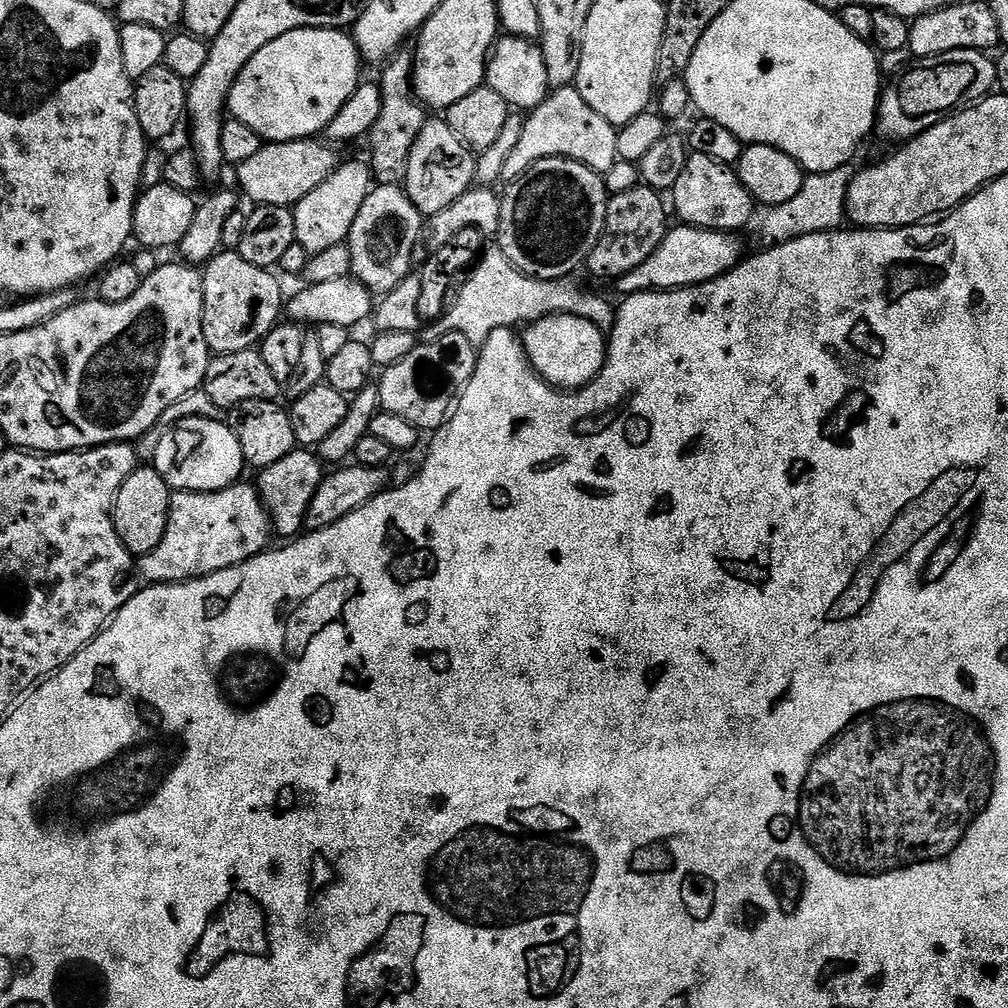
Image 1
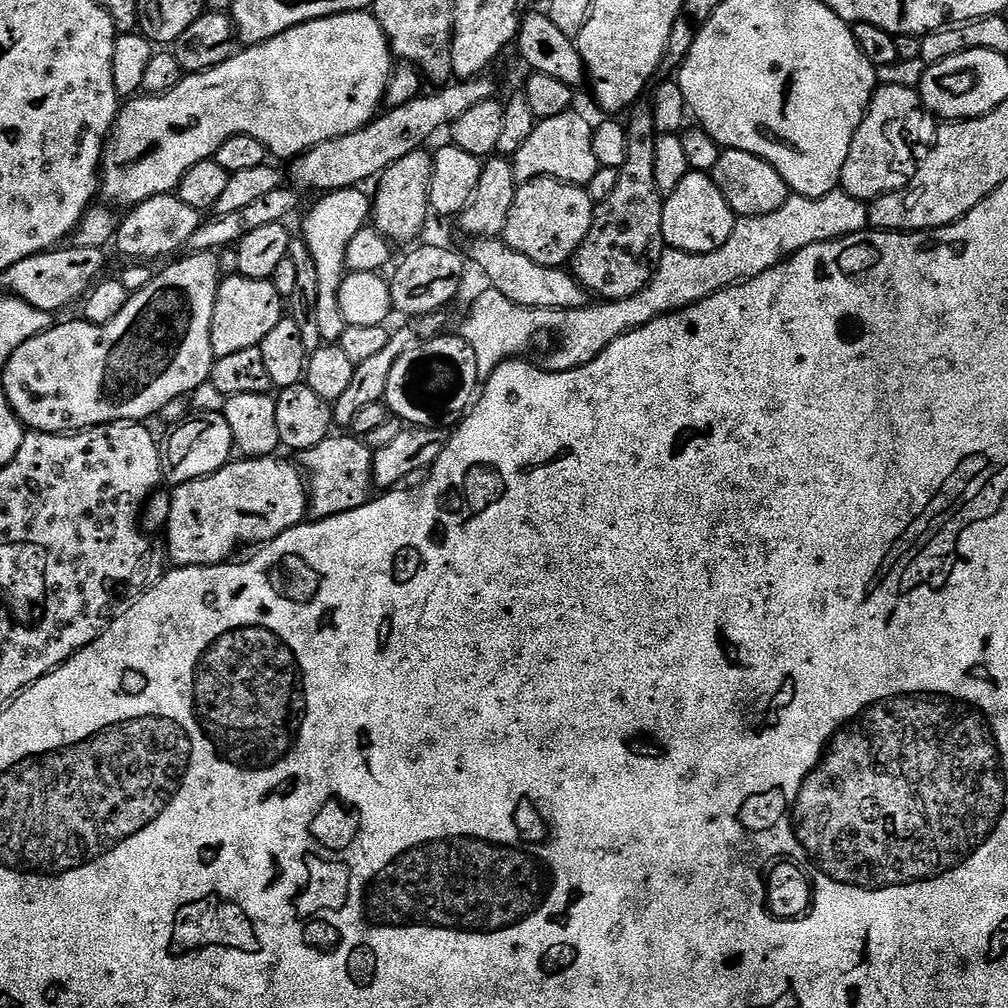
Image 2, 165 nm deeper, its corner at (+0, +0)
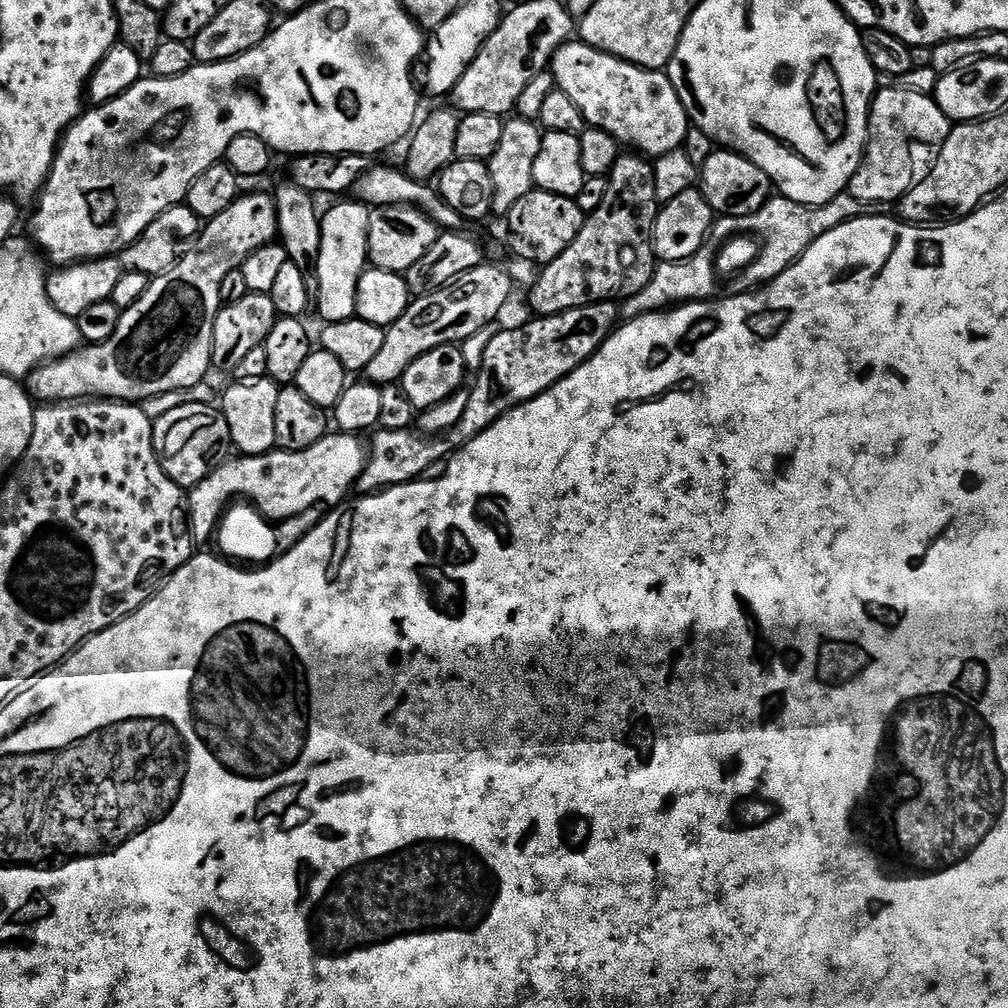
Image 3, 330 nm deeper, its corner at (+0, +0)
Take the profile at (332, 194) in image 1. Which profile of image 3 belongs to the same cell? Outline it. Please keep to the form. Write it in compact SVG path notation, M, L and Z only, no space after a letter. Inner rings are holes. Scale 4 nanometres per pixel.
M336 204L320 217L322 250L318 254L318 290L314 294L314 308L320 311L324 324L346 322L356 316L358 282L369 267L368 231L370 209L367 204Z

